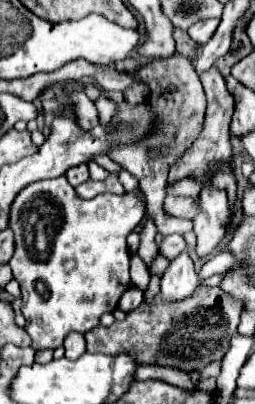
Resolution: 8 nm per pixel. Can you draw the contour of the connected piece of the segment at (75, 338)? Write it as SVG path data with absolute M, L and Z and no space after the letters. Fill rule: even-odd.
M69 333L65 337L63 347L65 347L65 357L67 359L71 359L71 361L79 359L85 353L85 339L83 339L81 333Z

